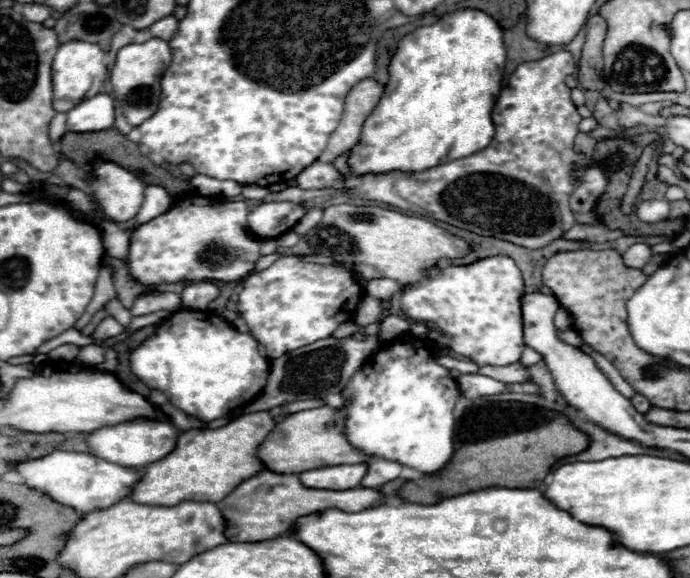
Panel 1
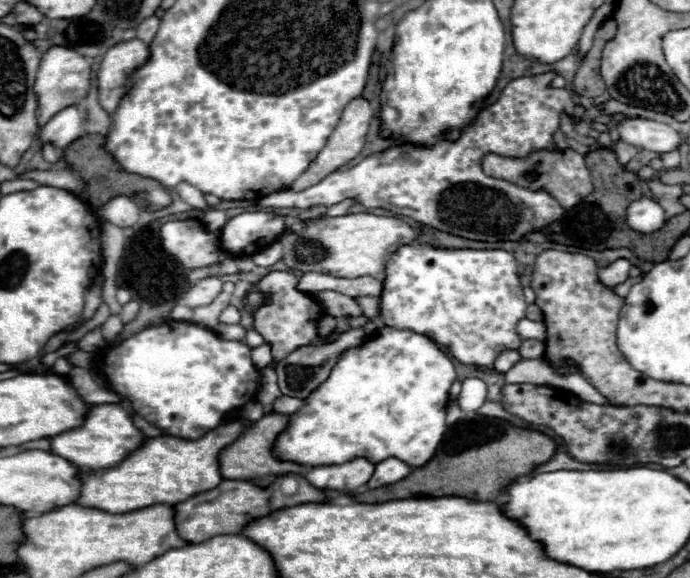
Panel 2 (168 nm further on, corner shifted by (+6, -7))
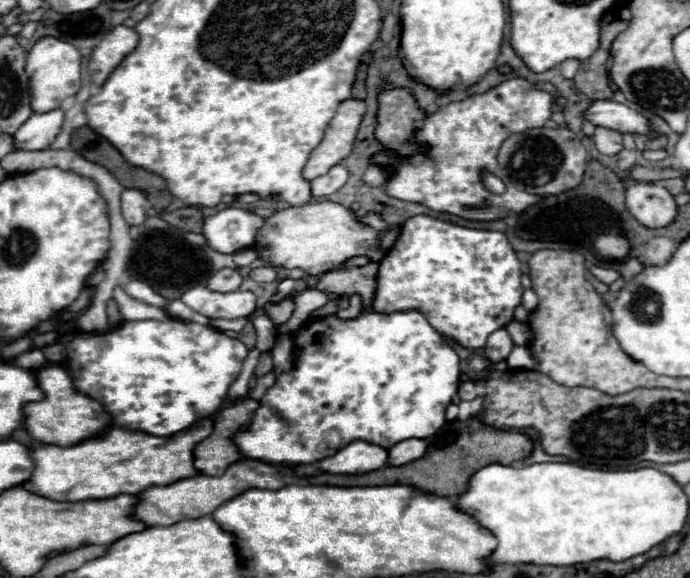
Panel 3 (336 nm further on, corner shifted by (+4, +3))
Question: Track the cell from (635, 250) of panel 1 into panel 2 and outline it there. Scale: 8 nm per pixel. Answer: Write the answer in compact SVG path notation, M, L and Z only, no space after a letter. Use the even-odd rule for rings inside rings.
M618 258L616 262L608 264L606 268L600 270L600 280L602 284L606 286L618 286L622 284L626 278L628 278L628 272L630 272L630 262L626 258Z

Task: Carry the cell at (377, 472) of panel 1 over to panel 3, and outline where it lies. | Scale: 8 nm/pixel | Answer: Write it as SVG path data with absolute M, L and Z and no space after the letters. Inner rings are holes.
M410 438L410 440L402 440L396 446L390 448L390 456L388 456L388 464L392 466L402 466L408 462L414 462L418 458L422 458L422 454L426 452L428 442L422 438Z

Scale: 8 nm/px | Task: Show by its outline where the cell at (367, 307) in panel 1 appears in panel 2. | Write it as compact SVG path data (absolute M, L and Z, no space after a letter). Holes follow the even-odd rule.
M326 290L326 292L316 292L314 296L320 300L320 304L324 306L324 310L330 316L338 318L338 316L360 316L362 314L362 310L356 304L356 300L350 298L350 296L346 296L346 294Z

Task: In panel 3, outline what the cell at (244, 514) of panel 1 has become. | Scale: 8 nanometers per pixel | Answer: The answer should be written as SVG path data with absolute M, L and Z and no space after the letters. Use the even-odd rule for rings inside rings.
M242 458L236 460L232 466L222 476L192 476L184 478L178 482L172 482L168 486L150 486L148 490L142 490L136 494L138 502L132 510L132 518L138 522L144 522L146 526L170 526L180 520L190 520L190 518L200 518L212 514L220 504L230 500L232 496L248 490L248 488L270 488L276 490L284 486L280 480L280 466L266 464L260 460L250 460Z

